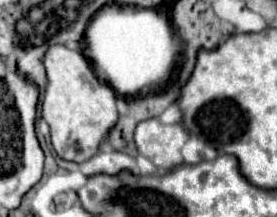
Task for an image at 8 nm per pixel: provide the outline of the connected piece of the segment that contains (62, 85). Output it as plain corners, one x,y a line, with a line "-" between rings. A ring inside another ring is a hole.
56,44
56,52
46,52
42,58
46,68
46,90
42,102
42,118
50,126
50,142
56,154
70,162
84,162
98,152
106,132
116,124
116,92
94,76
92,66
82,52

